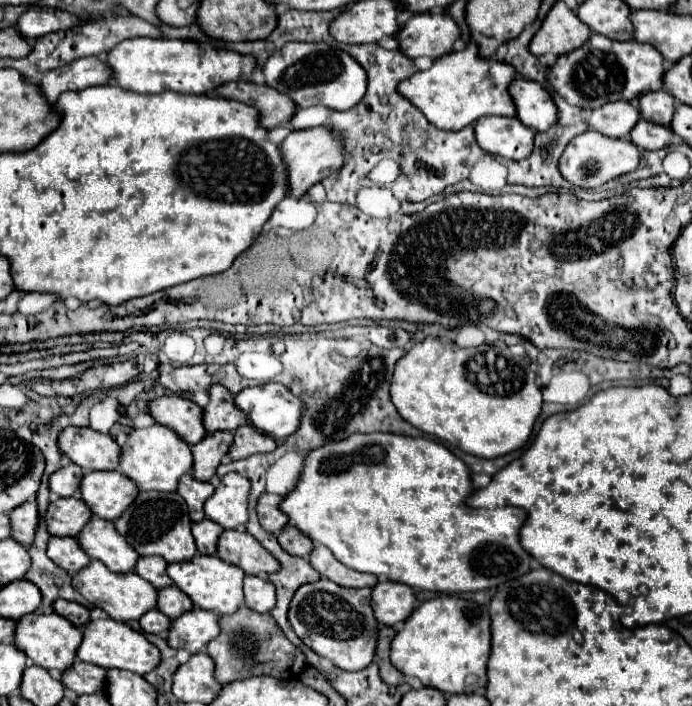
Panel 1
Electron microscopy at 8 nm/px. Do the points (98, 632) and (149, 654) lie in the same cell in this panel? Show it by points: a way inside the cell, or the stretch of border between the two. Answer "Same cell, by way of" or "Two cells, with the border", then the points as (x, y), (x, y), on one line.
Same cell, by way of (127, 645)

